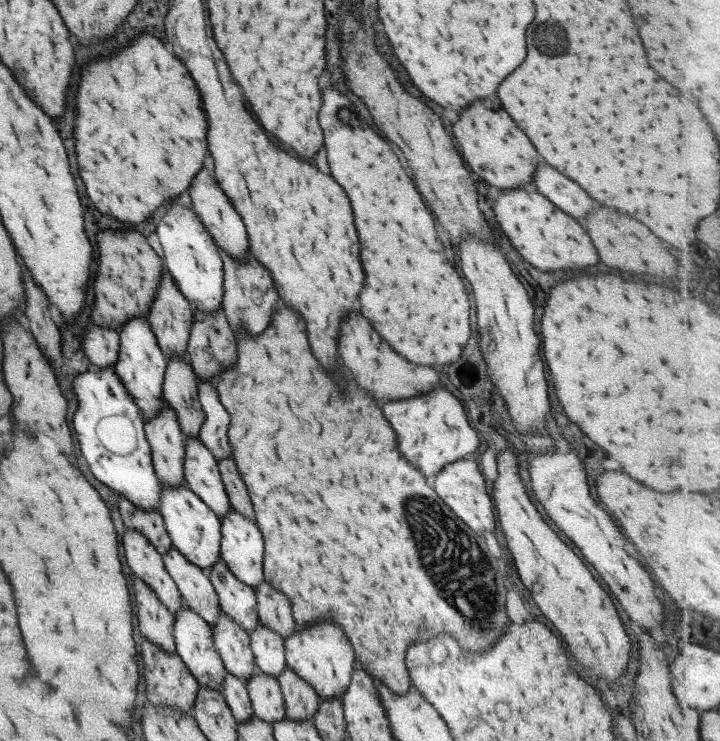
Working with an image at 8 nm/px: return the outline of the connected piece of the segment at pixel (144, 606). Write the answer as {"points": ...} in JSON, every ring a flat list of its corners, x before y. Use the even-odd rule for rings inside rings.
{"points":[[135,576,133,582,138,626,143,638,164,652,177,654,173,635,175,615,158,600,156,593,144,580]]}

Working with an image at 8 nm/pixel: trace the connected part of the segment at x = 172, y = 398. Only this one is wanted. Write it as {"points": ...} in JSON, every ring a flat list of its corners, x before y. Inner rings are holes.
{"points":[[187,356,167,358,167,363,163,380,163,398,167,406,174,409,182,434,199,436,206,418,197,391,199,379]]}

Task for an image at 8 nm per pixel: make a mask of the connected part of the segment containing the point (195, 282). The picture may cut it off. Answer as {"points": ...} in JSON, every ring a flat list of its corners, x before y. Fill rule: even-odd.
{"points":[[178,202,170,204,170,210,158,224,156,236,162,242,164,251,163,262,165,270,177,284,180,293,184,294,186,300,192,305,194,314,196,311,217,312,222,307,222,297,224,297,224,273,223,260,220,256,219,248,215,245,214,239,206,232,198,216,186,208,180,206]]}

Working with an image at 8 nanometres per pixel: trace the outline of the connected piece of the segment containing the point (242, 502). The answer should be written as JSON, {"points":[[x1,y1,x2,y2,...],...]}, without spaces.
{"points":[[231,455,227,456,227,458,221,458,217,463,231,508,256,522,254,510,252,510,252,504,250,504,250,496,248,496,246,486,244,486,244,482,242,482,242,478,240,478,234,457]]}

